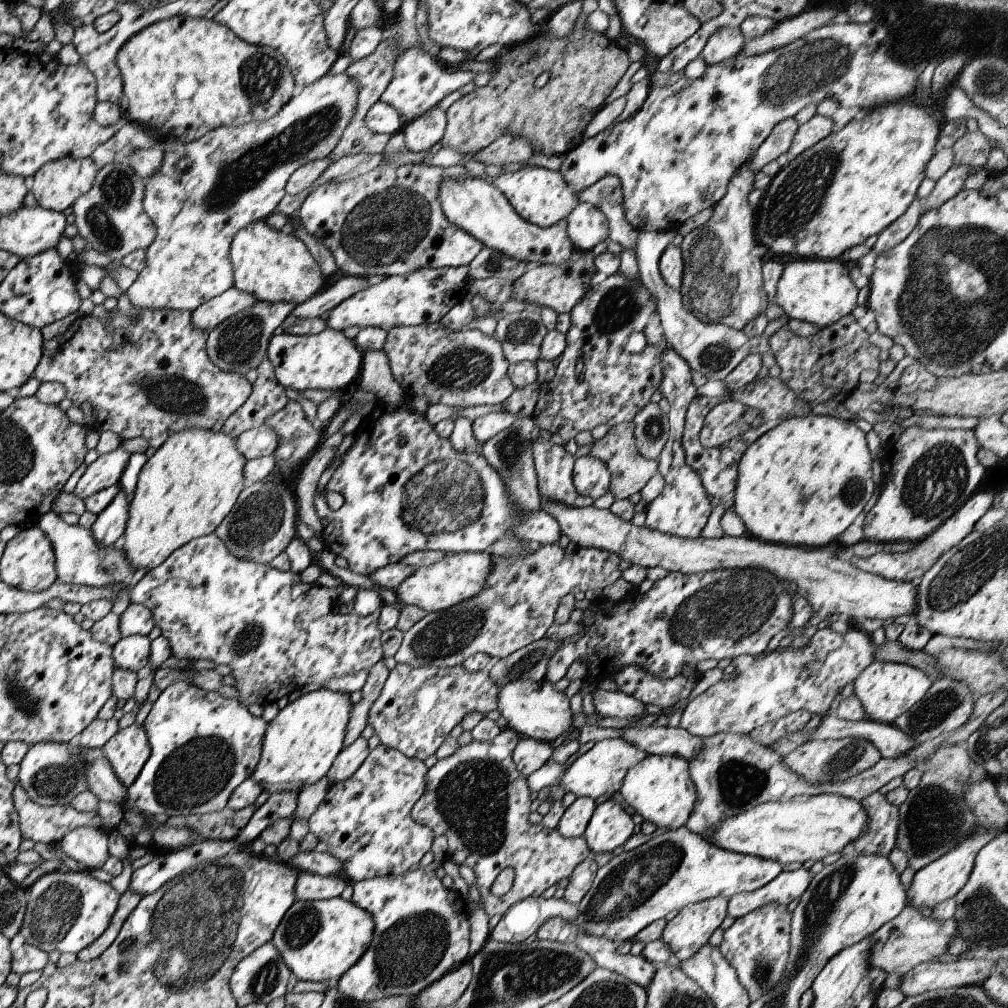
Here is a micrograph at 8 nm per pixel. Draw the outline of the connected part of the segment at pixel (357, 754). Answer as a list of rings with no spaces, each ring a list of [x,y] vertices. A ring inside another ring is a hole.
[[[362,737],[343,748],[328,770],[327,777],[331,786],[348,780],[362,766],[369,752],[368,741]]]

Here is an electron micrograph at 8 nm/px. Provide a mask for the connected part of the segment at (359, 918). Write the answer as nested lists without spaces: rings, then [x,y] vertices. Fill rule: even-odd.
[[[342,897],[328,900],[297,900],[280,920],[271,943],[298,980],[335,985],[368,950],[374,936],[372,914]]]

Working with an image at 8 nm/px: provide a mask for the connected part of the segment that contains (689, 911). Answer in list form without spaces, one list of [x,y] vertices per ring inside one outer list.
[[[717,896],[689,904],[666,923],[661,939],[675,960],[692,958],[726,918],[729,898]]]

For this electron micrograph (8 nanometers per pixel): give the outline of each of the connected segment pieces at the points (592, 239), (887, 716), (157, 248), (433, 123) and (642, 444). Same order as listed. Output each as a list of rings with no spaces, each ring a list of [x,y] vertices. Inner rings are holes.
[[[580,202],[566,218],[567,233],[574,250],[591,251],[609,237],[607,216],[590,203]]]
[[[875,660],[864,672],[860,672],[860,676],[853,683],[856,698],[862,703],[868,719],[890,724],[924,698],[933,680],[919,668],[908,664]]]
[[[346,72],[339,74],[328,73],[326,76],[320,78],[320,80],[308,84],[306,88],[302,89],[300,94],[293,94],[292,98],[284,105],[284,108],[282,108],[276,116],[272,116],[270,120],[262,120],[262,122],[252,121],[248,124],[237,126],[221,126],[220,128],[216,128],[216,130],[207,132],[202,138],[194,140],[194,142],[182,144],[182,142],[177,141],[174,148],[166,144],[164,149],[164,162],[162,162],[160,172],[152,174],[152,176],[146,180],[143,206],[156,227],[156,238],[154,238],[154,242],[150,244],[150,248],[145,250],[146,268],[139,272],[138,277],[126,292],[128,298],[130,298],[130,302],[142,310],[150,308],[150,310],[192,311],[198,308],[203,302],[208,302],[211,298],[234,287],[233,266],[229,257],[230,245],[232,244],[232,240],[234,240],[234,236],[236,236],[239,230],[246,228],[248,224],[266,220],[267,217],[274,213],[276,206],[280,204],[280,200],[282,200],[287,193],[285,186],[288,179],[298,168],[308,164],[308,162],[314,162],[316,159],[328,157],[330,152],[336,148],[338,141],[342,138],[344,130],[346,130],[346,127],[350,124],[354,112],[356,112],[358,94],[360,94],[360,84],[356,84],[356,80],[352,80],[352,76],[348,76]]]
[[[435,106],[414,121],[403,124],[406,146],[412,152],[427,152],[442,140],[447,125],[446,112]]]
[[[650,401],[634,417],[634,436],[638,452],[646,460],[656,460],[669,437],[669,416],[660,410],[658,404]]]

